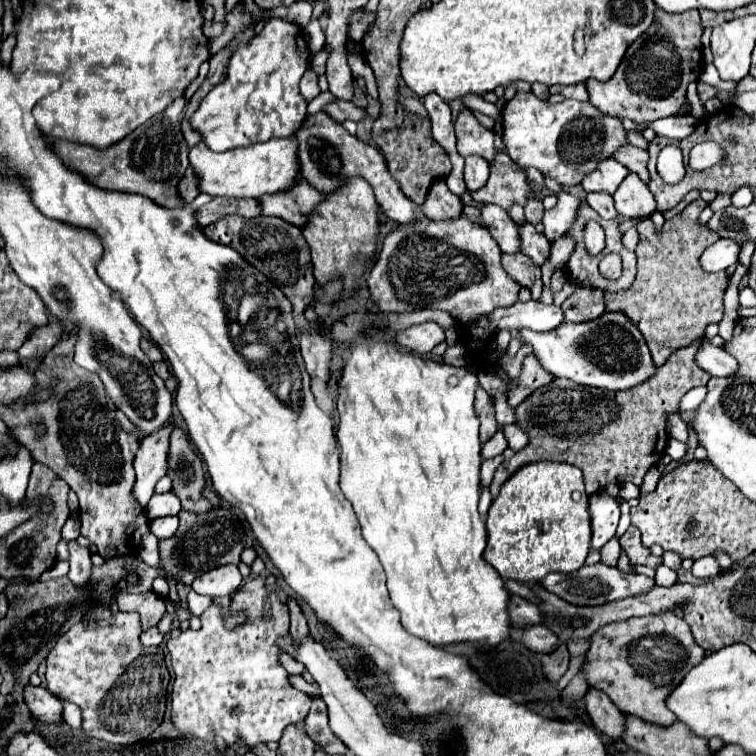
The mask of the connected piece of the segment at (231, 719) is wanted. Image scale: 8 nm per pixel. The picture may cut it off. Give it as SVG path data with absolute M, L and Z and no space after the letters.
M263 575L249 579L231 597L231 611L243 611L247 615L247 621L243 625L227 629L223 623L221 607L211 605L201 615L203 625L199 631L187 629L179 637L171 637L167 641L175 671L175 683L171 691L171 723L179 733L191 733L195 739L203 739L205 743L213 743L215 737L221 737L229 745L251 749L259 743L279 741L287 725L303 721L303 717L307 717L311 697L289 683L289 673L279 663L283 649L277 645L277 641L289 635L289 611L273 591L263 587L263 581Z

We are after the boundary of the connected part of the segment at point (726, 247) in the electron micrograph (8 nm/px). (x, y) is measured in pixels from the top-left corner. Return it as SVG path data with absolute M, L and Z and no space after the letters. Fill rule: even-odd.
M719 239L715 245L707 247L701 265L707 271L723 271L737 263L739 257L739 243L735 239Z

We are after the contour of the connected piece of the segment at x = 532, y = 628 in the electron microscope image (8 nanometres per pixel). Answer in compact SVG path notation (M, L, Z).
M527 625L523 629L523 643L531 651L551 653L559 645L559 639L549 629L545 629L543 625Z

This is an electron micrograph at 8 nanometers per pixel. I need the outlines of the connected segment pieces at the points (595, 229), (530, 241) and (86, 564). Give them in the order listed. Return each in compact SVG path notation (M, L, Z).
M597 221L585 225L585 249L589 255L599 255L605 249L605 233Z
M531 223L519 225L519 241L521 241L521 253L529 255L539 265L545 263L545 259L549 257L551 243L543 233L537 233Z
M69 541L67 547L69 547L69 553L71 553L71 557L69 557L71 569L69 569L67 577L75 585L87 585L87 581L91 577L91 567L93 567L91 565L91 553L89 553L89 549L81 547L77 541Z

